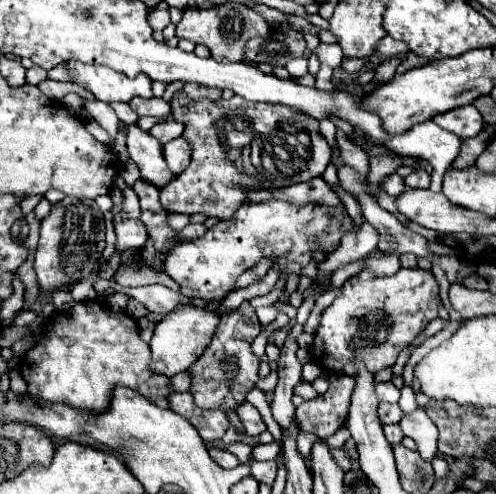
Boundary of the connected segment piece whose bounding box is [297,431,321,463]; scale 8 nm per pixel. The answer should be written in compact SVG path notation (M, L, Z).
M300 431L297 437L298 450L305 458L306 462L310 463L310 450L314 442L320 441L321 439L312 433L305 433Z

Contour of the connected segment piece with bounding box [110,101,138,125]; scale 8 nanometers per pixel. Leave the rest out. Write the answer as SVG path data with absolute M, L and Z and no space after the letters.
M114 101L114 103L110 103L110 107L114 109L114 113L118 115L118 119L120 121L124 121L124 123L136 123L138 121L138 115L130 109L130 105L128 103L118 103L118 101Z

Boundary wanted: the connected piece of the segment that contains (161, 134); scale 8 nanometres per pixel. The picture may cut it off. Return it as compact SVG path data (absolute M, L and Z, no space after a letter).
M162 121L162 123L156 123L152 129L150 129L150 135L156 137L162 145L166 145L168 141L180 137L184 131L184 125L180 125L178 121Z

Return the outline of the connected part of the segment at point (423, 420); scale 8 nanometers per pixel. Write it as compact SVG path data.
M418 407L416 411L412 411L410 415L404 415L400 421L402 433L410 439L414 439L414 443L418 445L418 453L426 459L432 461L432 457L436 455L436 443L438 443L438 429L436 425L430 421L430 417L426 415L426 411L422 407Z

